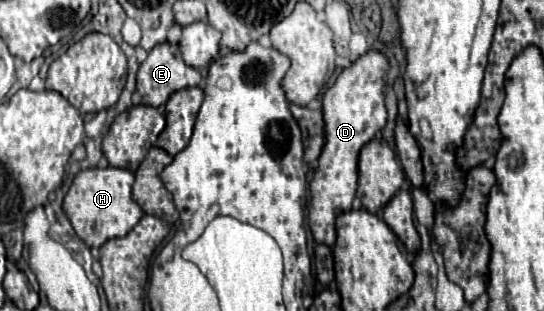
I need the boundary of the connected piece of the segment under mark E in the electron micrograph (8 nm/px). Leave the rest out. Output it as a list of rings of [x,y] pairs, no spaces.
[[[164,42],[164,44],[158,44],[154,46],[150,52],[148,52],[148,58],[140,64],[140,70],[138,70],[138,76],[136,76],[136,90],[140,92],[142,96],[142,102],[148,104],[148,106],[162,106],[166,104],[166,100],[182,90],[182,88],[190,88],[190,86],[198,86],[202,80],[202,74],[188,66],[184,60],[182,60],[182,54],[180,54],[180,48],[176,44],[170,44],[170,42]]]

